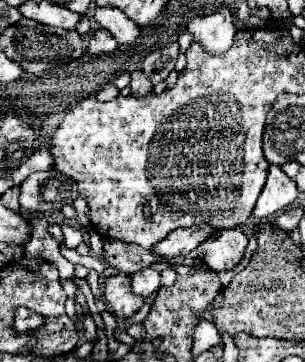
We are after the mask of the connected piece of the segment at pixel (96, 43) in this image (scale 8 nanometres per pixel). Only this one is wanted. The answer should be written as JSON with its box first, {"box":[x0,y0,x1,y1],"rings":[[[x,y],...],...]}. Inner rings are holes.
{"box":[87,29,117,55],"rings":[[[97,29],[91,39],[89,39],[89,45],[87,45],[87,51],[91,55],[101,55],[101,53],[111,53],[117,49],[117,43],[113,39],[113,35],[105,29]]]}

